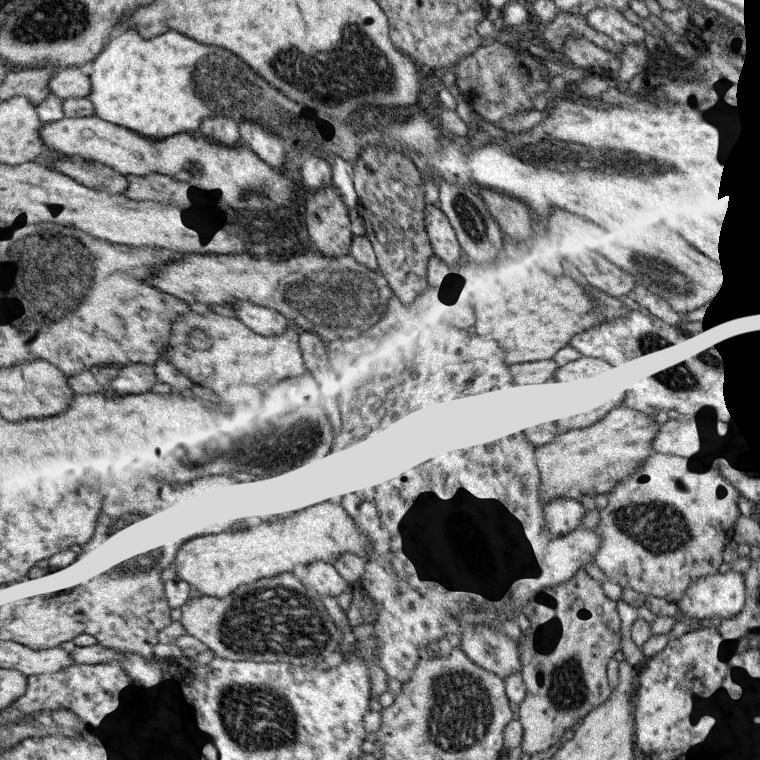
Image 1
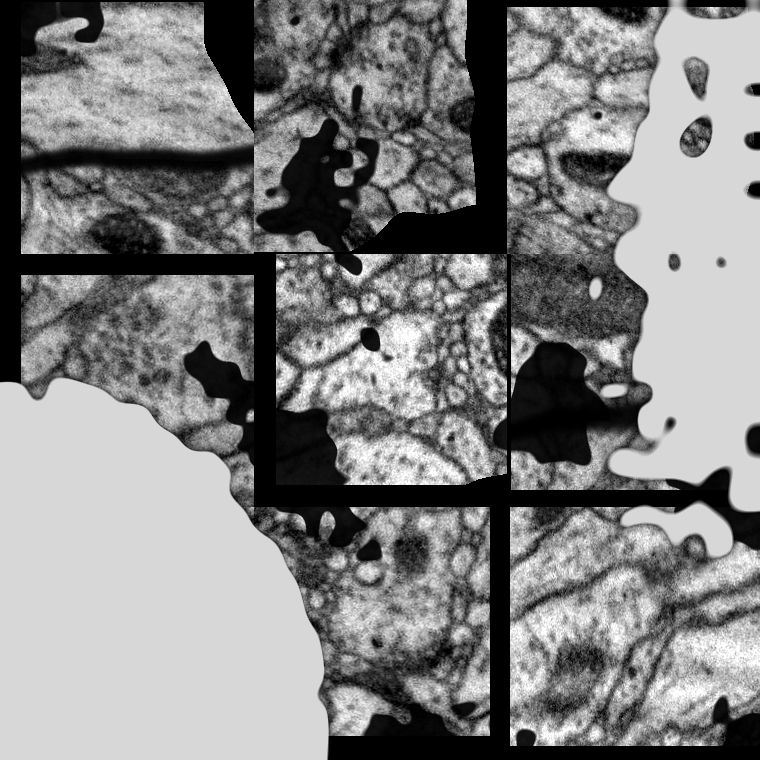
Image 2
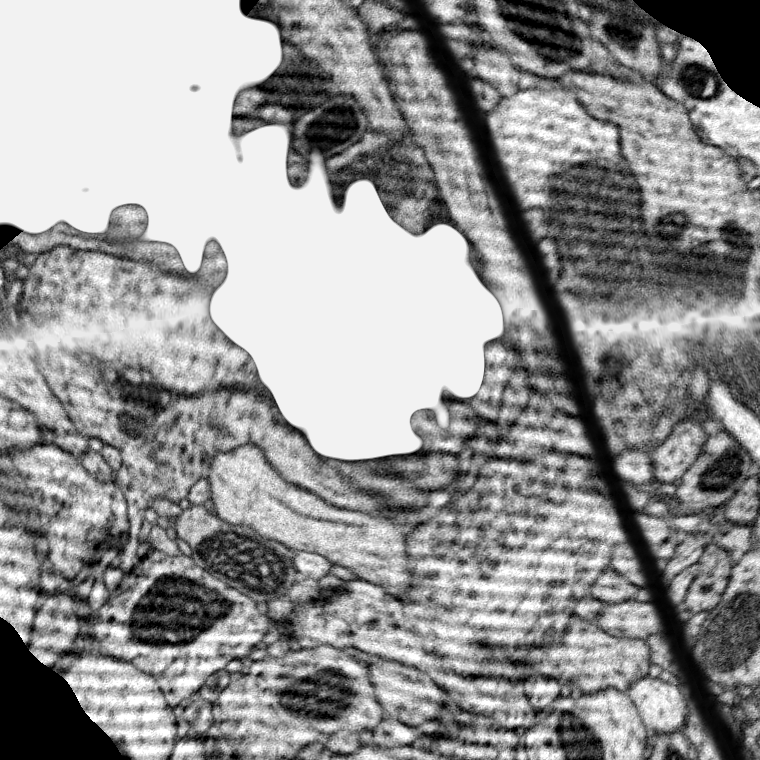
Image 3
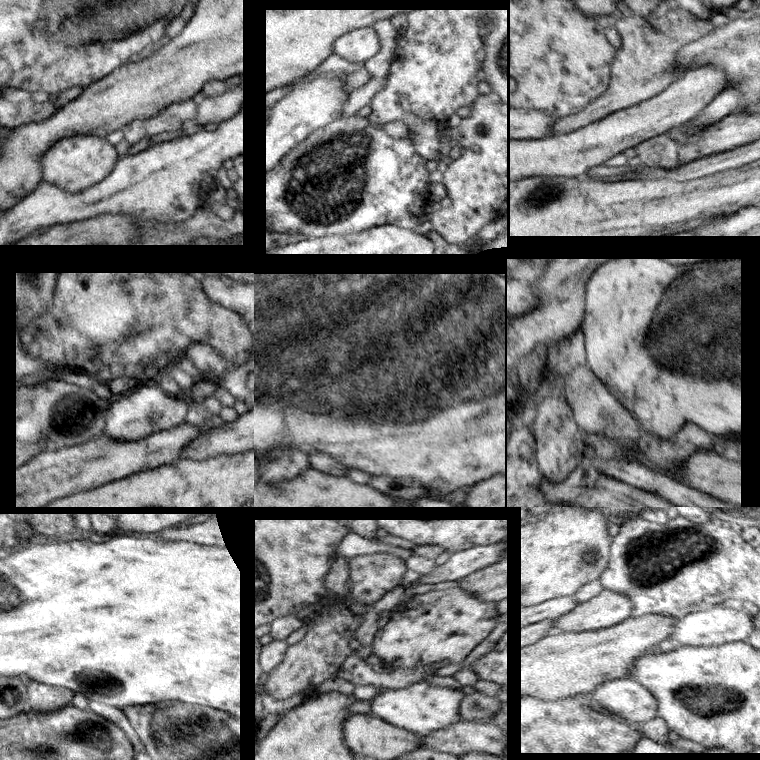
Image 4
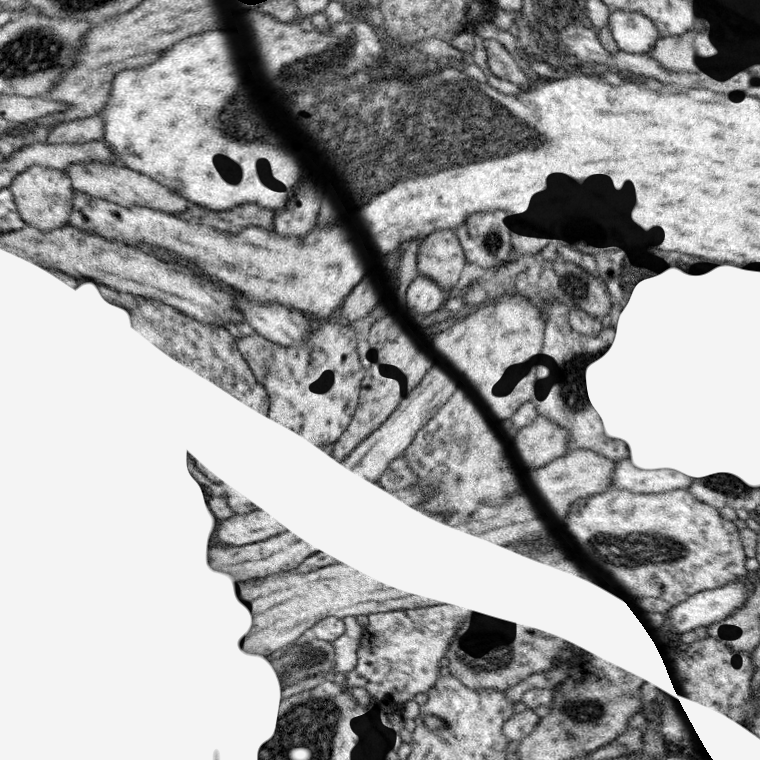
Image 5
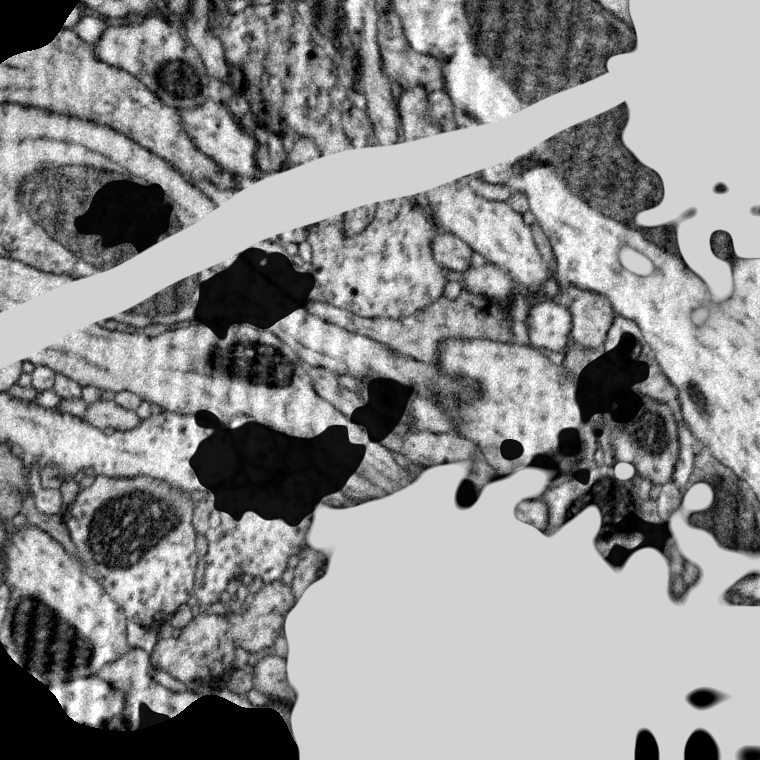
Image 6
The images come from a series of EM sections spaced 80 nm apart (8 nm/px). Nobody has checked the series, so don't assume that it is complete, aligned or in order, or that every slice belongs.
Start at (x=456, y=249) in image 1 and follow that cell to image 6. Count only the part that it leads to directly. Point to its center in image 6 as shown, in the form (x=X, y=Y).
(x=591, y=319)

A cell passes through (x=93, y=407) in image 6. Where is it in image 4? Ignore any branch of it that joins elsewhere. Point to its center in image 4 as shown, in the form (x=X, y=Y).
(x=219, y=110)

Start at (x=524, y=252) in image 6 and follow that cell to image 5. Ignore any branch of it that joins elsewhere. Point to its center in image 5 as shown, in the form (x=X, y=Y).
(x=324, y=270)

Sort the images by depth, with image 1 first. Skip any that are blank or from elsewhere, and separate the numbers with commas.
1, 3, 2, 5, 4, 6

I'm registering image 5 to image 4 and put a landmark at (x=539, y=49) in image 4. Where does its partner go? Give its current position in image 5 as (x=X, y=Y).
(x=297, y=389)

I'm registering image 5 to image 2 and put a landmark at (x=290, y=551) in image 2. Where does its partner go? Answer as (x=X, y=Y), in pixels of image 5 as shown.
(x=364, y=694)

